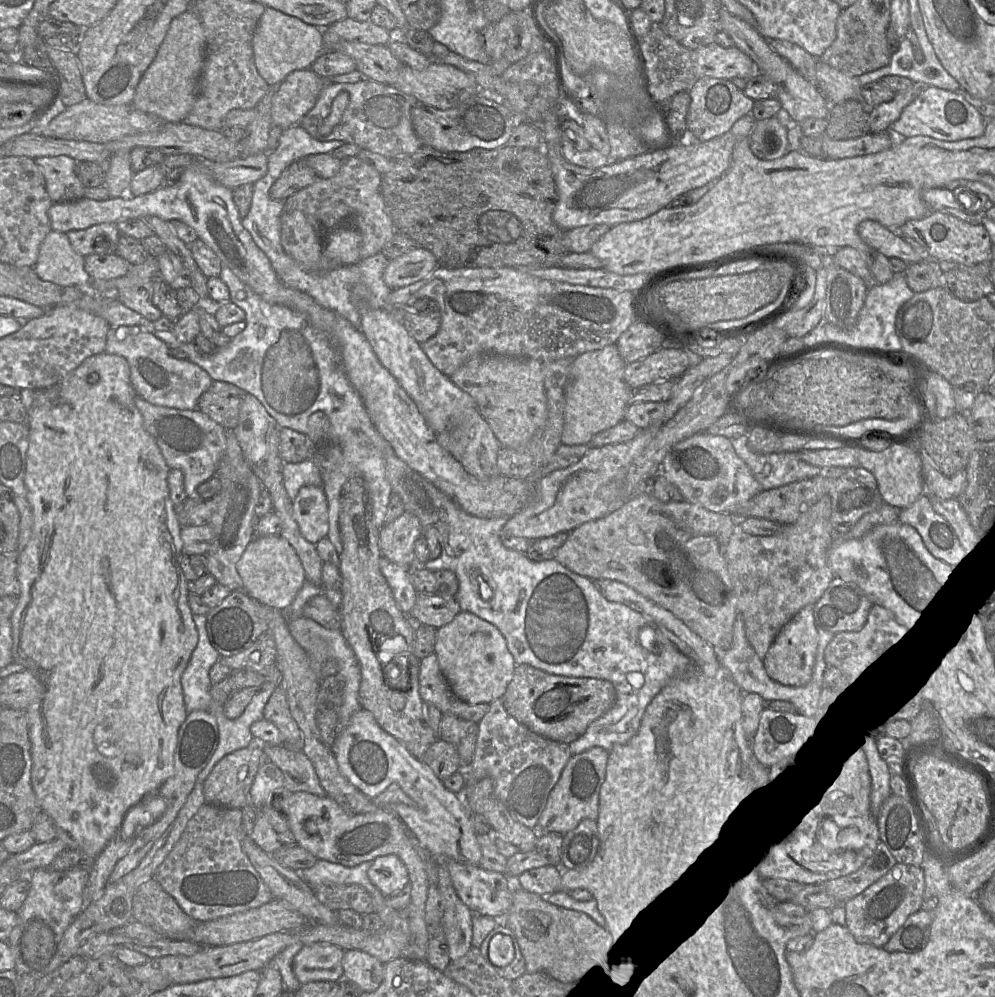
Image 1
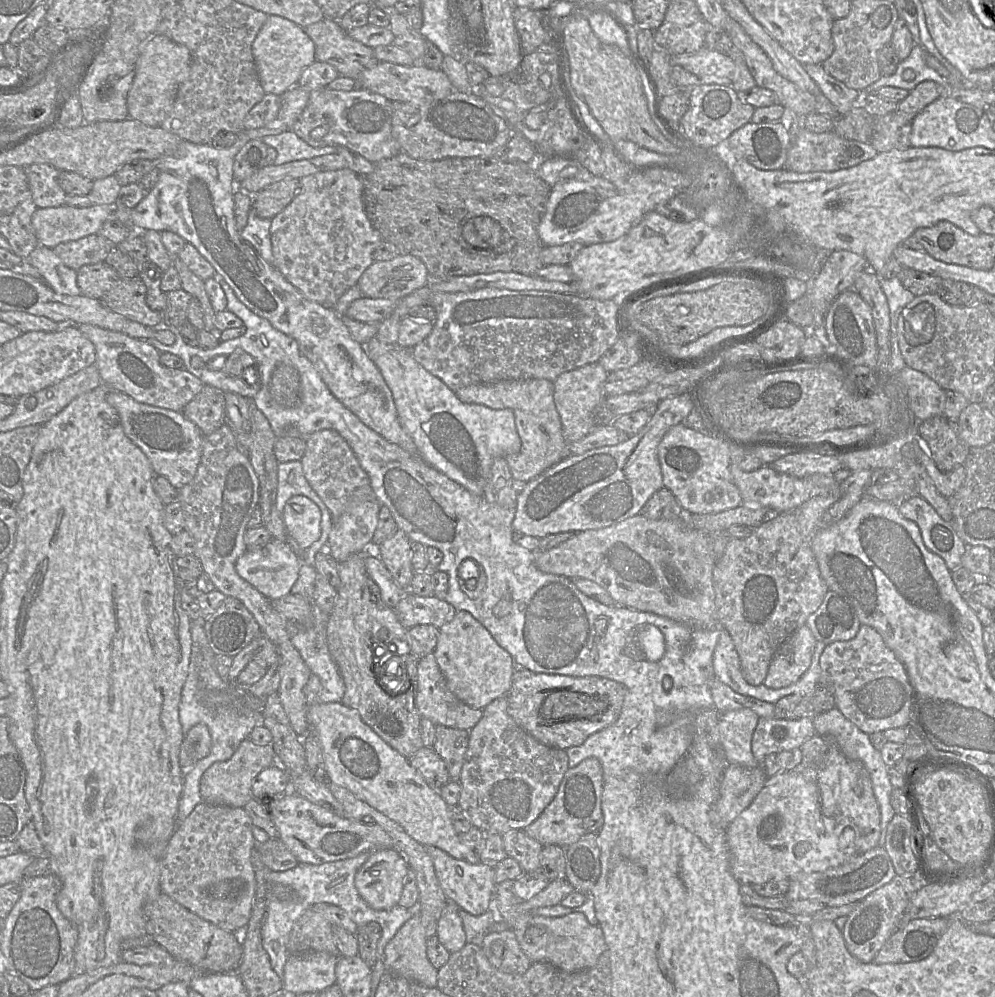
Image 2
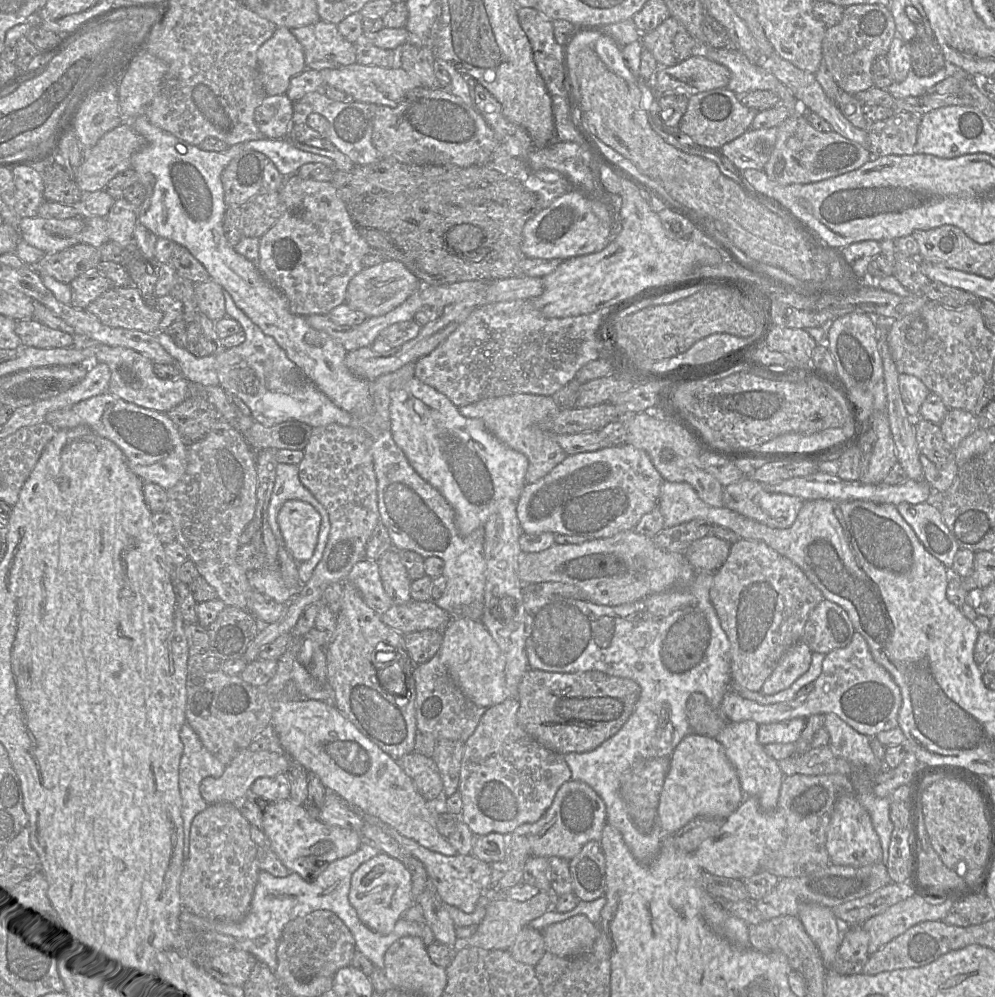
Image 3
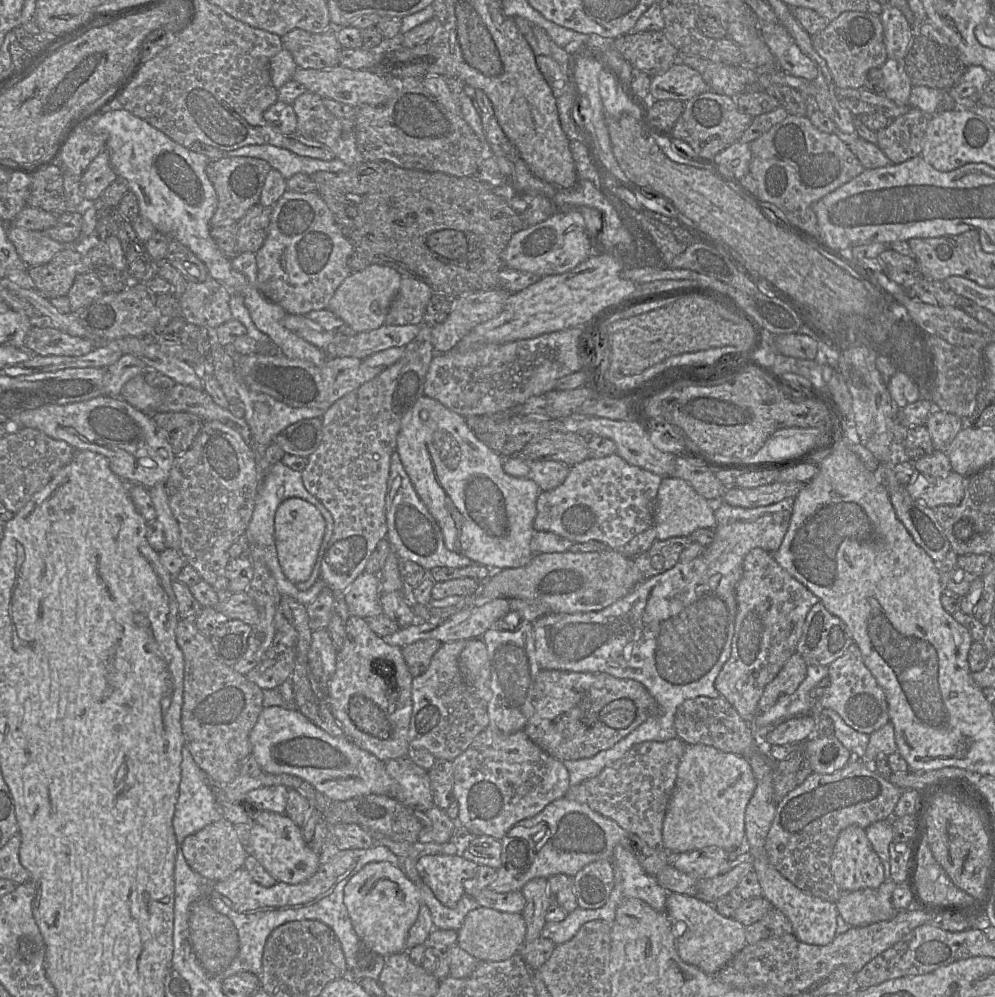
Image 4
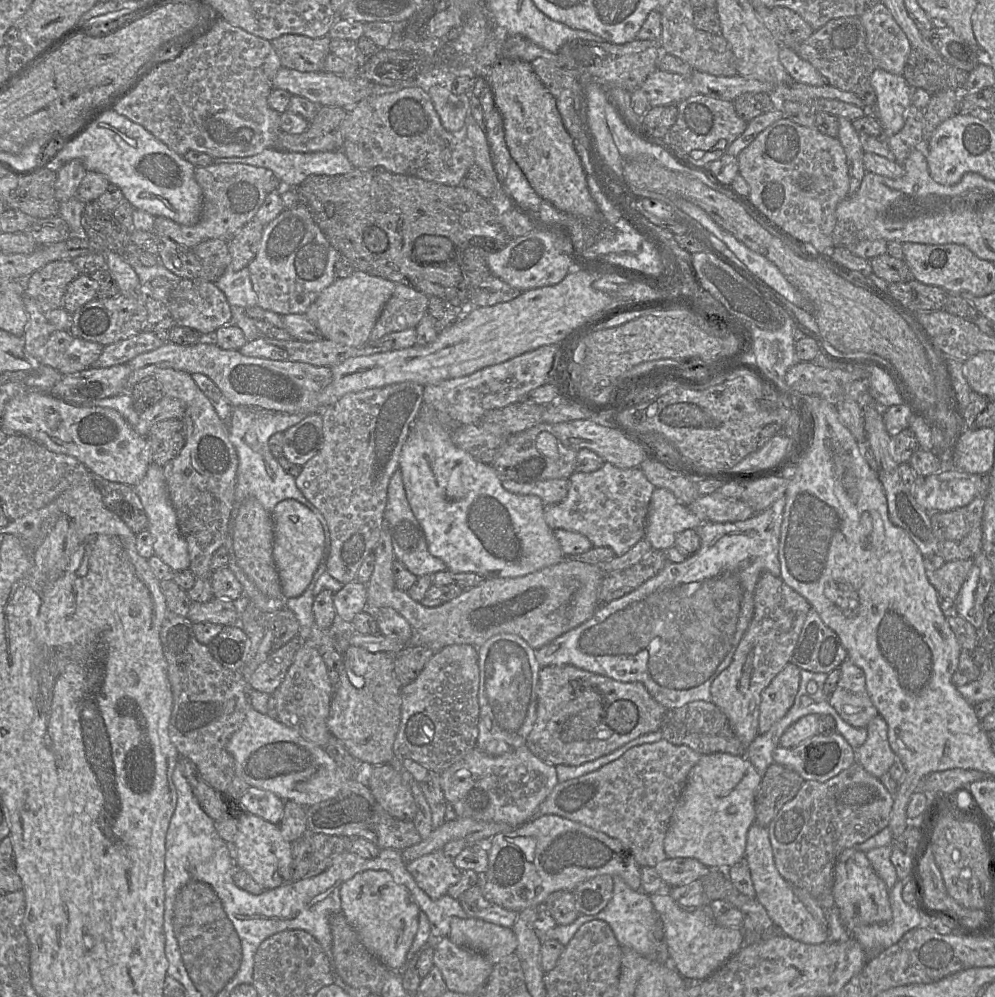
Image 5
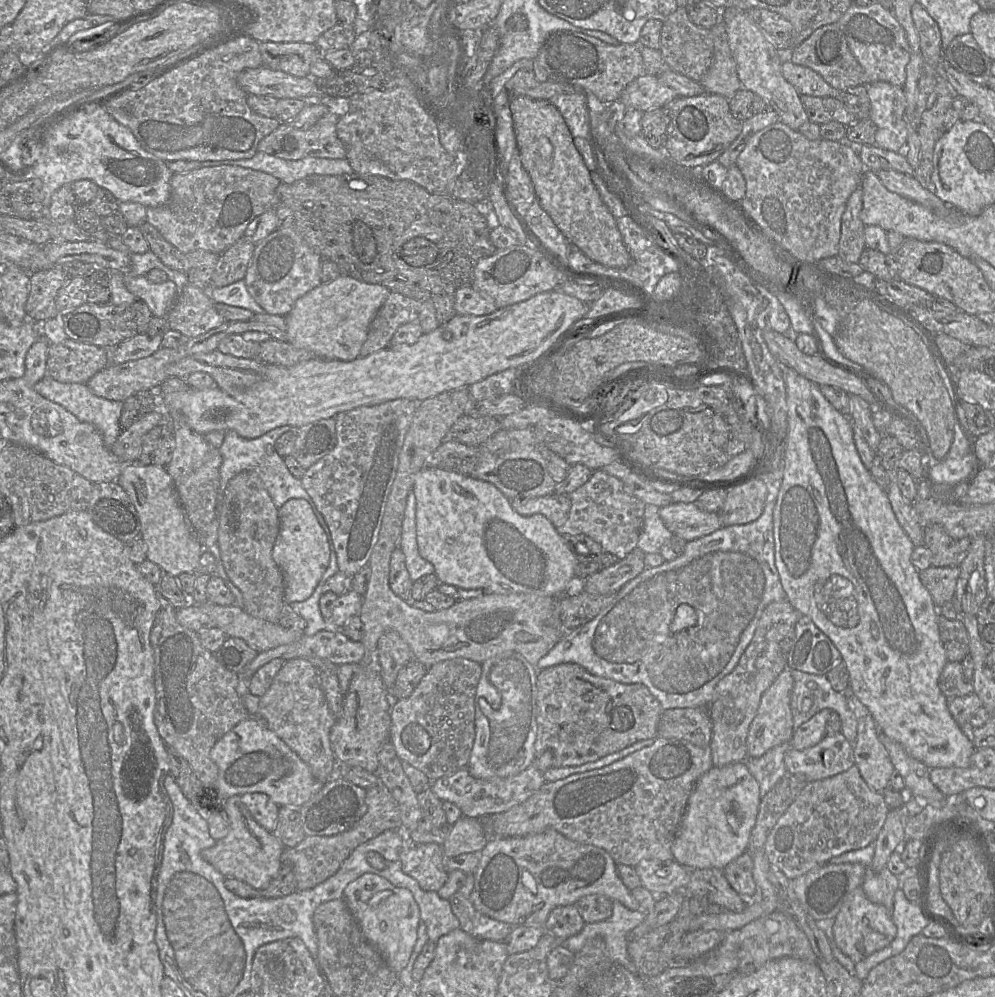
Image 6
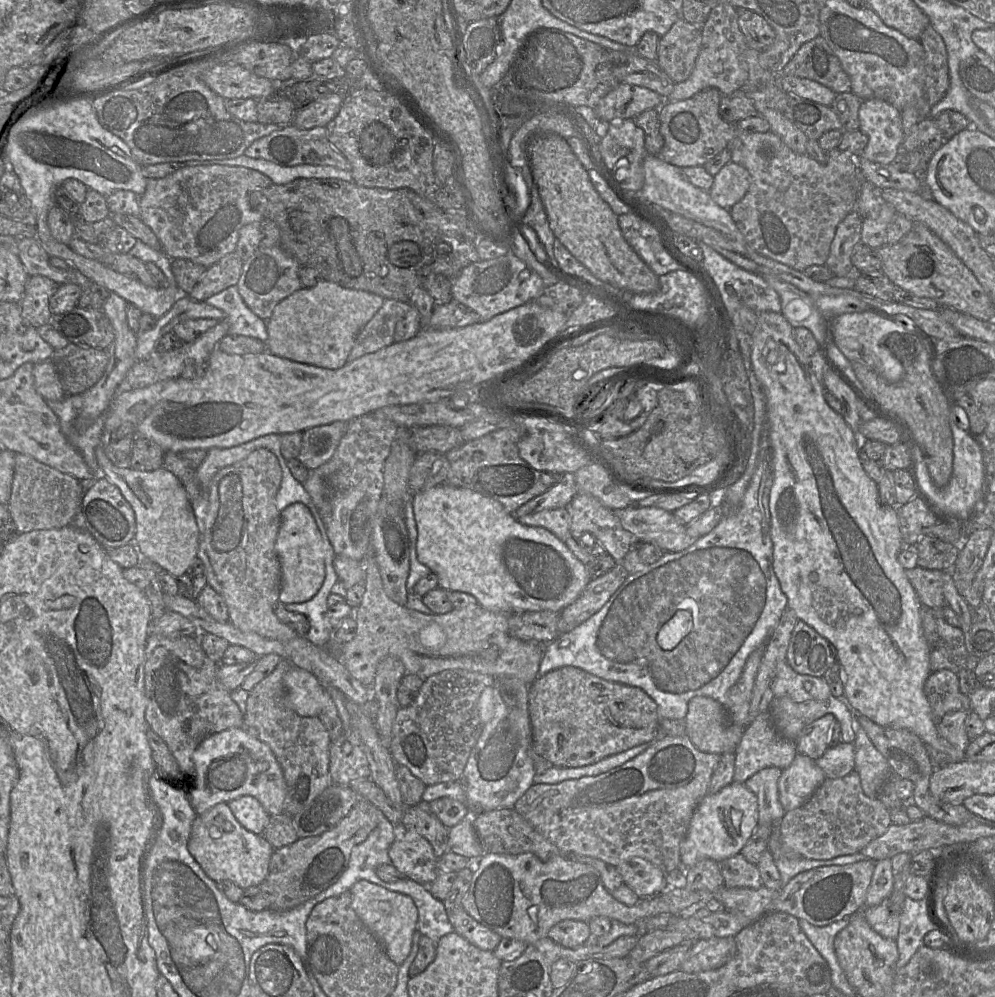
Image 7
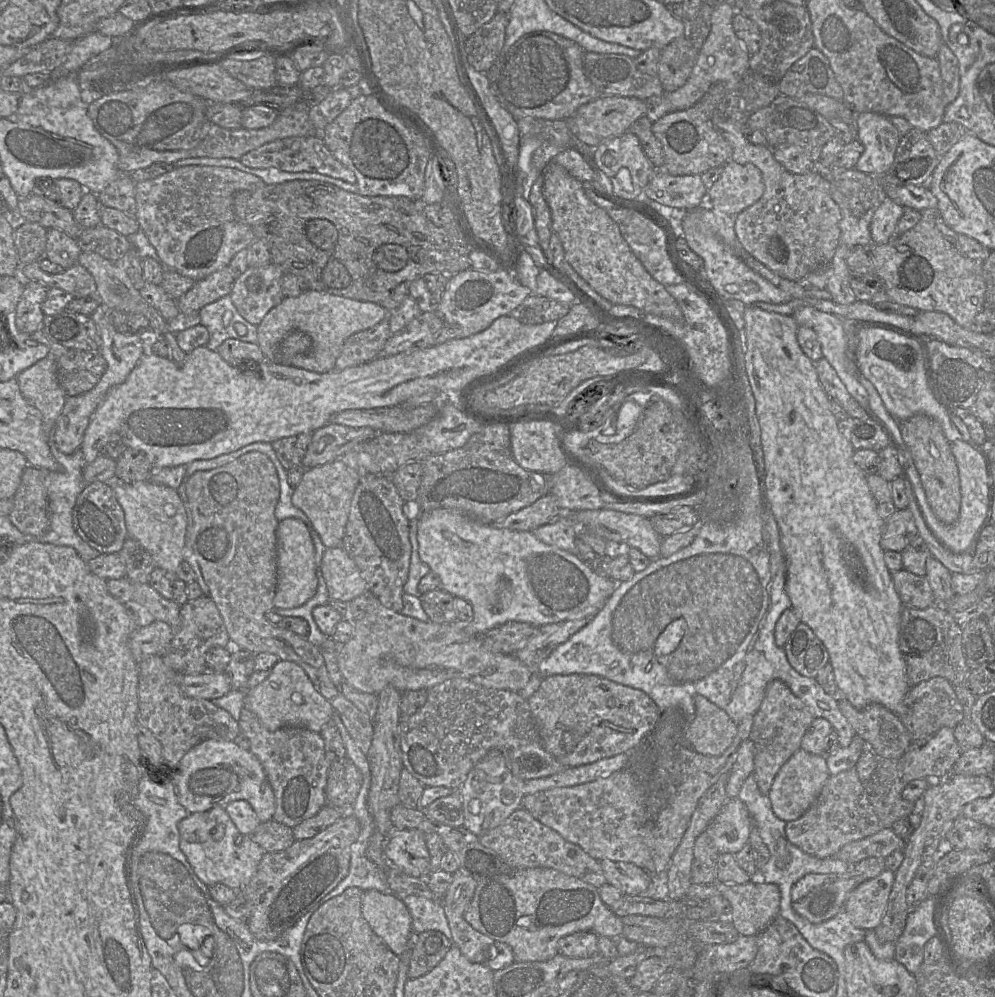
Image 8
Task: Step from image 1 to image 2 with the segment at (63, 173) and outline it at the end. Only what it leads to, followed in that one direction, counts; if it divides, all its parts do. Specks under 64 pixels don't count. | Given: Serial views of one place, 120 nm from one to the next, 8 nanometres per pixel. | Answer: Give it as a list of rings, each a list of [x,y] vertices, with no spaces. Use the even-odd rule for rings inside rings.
[[[33,163],[23,169],[37,208],[64,205],[67,194],[58,182],[59,169],[46,163]]]

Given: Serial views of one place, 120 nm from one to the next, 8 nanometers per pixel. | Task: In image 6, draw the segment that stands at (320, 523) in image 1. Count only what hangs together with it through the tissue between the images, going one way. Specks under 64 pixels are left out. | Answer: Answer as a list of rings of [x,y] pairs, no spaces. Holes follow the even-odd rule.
[[[304,499],[288,500],[278,509],[278,515],[280,530],[272,557],[284,576],[285,602],[301,602],[312,595],[329,564],[330,549],[327,537],[311,506]]]

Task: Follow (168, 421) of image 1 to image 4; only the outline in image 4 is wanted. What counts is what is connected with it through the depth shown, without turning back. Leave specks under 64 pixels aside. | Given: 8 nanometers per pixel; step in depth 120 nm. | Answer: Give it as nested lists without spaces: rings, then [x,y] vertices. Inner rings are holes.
[[[99,396],[87,401],[64,405],[46,404],[41,407],[25,410],[10,417],[10,428],[15,423],[25,428],[34,428],[47,436],[68,443],[75,451],[89,450],[99,453],[108,459],[109,467],[114,474],[128,484],[141,484],[147,489],[158,483],[165,483],[176,457],[167,439],[167,432],[153,420],[153,414],[146,414],[121,398]]]

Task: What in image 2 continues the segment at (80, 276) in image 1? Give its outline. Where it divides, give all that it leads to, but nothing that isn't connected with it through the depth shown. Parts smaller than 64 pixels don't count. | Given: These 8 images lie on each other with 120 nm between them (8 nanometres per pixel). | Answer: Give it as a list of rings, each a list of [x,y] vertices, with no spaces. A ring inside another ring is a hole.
[[[39,244],[27,259],[55,292],[71,296],[81,295],[77,284],[77,271],[66,266],[52,248]]]

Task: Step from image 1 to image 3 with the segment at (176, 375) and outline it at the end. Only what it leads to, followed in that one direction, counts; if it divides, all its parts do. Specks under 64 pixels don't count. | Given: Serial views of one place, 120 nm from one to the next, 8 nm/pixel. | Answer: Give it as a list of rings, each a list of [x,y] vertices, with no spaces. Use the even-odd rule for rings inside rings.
[[[34,300],[33,319],[52,329],[71,335],[76,344],[74,347],[88,348],[93,352],[93,362],[107,364],[111,371],[107,393],[113,396],[143,408],[167,413],[184,402],[190,395],[190,382],[183,376],[174,379],[159,378],[154,373],[154,363],[147,357],[132,349],[108,346],[78,333],[73,327],[36,300]]]

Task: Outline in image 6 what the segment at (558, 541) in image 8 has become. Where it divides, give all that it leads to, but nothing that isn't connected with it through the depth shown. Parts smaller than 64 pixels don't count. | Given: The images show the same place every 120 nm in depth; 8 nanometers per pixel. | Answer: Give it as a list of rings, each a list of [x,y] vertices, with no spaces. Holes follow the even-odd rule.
[[[550,494],[534,498],[514,498],[512,507],[522,516],[542,514],[555,526],[563,525],[570,512],[570,494]]]

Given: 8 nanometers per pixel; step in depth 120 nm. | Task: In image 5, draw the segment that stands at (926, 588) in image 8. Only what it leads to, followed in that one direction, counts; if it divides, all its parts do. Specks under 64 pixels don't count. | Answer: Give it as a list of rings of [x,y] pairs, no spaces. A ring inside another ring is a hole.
[[[972,559],[948,561],[938,570],[927,573],[928,580],[936,589],[940,599],[955,601],[972,566]]]

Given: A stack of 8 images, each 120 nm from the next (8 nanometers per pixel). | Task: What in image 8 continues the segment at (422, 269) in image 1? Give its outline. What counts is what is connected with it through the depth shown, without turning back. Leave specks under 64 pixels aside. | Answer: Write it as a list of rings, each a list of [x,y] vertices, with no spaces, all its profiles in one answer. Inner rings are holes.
[[[308,289],[298,297],[284,297],[280,304],[272,308],[257,327],[258,345],[268,360],[278,359],[278,347],[281,341],[292,331],[301,331],[312,339],[312,348],[306,354],[299,354],[288,360],[287,365],[306,369],[316,373],[327,373],[335,369],[335,363],[345,341],[353,334],[374,327],[387,317],[388,310],[372,302],[357,301],[341,296]]]

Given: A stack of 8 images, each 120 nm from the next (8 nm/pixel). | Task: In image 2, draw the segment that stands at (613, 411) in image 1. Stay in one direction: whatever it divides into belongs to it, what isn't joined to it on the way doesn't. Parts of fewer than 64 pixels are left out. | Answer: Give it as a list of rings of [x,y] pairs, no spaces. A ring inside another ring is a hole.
[[[599,362],[562,373],[554,381],[554,402],[559,413],[567,443],[581,440],[595,427],[594,411],[605,398],[604,383],[608,372]]]

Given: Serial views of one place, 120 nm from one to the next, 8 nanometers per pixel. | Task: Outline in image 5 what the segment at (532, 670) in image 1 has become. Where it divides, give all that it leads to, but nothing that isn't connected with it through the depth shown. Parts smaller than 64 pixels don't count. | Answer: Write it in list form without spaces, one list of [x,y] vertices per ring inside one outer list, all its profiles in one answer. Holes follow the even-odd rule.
[[[572,665],[544,666],[538,673],[536,719],[526,745],[553,766],[581,765],[659,730],[666,710],[642,683],[619,682]]]

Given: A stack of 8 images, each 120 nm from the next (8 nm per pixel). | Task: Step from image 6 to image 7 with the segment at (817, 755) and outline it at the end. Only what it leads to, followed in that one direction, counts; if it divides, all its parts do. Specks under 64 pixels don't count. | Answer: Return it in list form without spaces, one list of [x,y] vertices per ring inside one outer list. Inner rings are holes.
[[[840,742],[834,747],[828,747],[824,754],[815,760],[826,778],[842,778],[855,770],[854,743]]]

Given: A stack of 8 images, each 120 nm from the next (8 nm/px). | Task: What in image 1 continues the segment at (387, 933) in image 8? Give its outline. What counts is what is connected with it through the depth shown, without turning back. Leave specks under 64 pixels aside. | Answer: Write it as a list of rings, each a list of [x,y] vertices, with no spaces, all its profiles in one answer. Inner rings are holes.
[[[395,854],[376,857],[367,871],[367,876],[385,897],[401,891],[409,883],[408,870]]]

